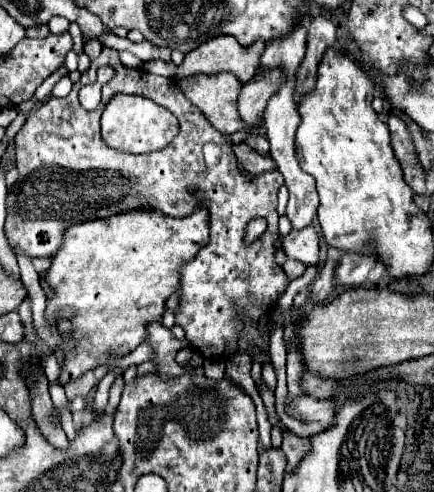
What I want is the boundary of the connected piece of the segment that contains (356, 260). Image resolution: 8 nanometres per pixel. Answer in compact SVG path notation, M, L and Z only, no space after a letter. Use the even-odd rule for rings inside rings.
M344 253L344 255L338 259L334 279L336 279L338 285L344 285L344 287L362 285L374 265L376 265L376 257L374 257L374 255Z

